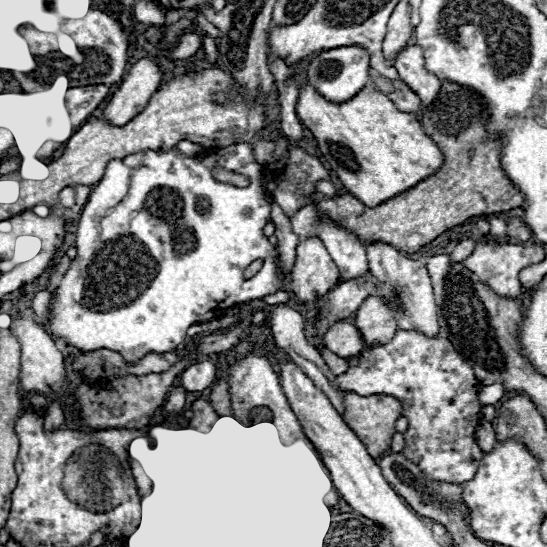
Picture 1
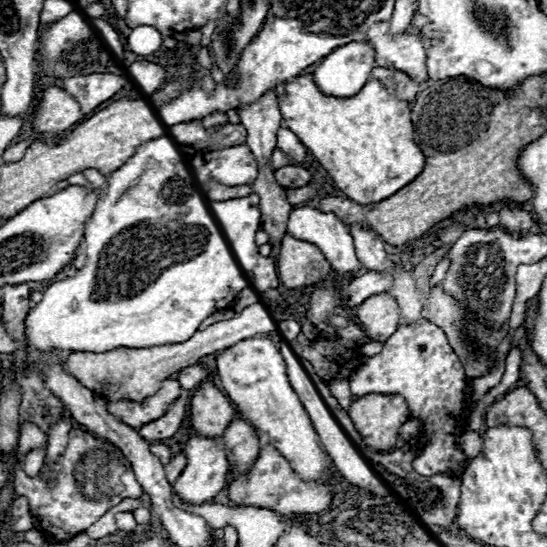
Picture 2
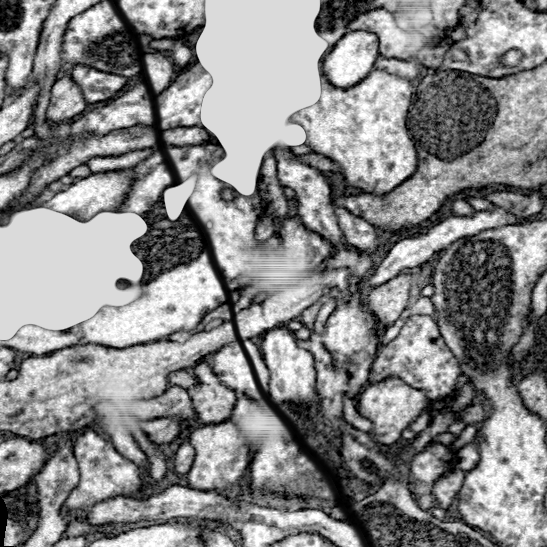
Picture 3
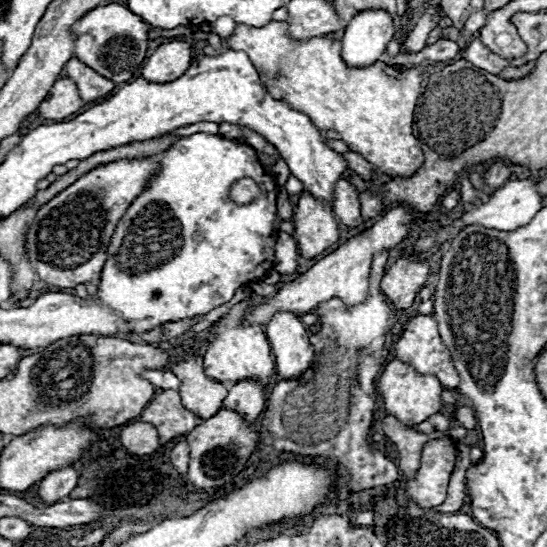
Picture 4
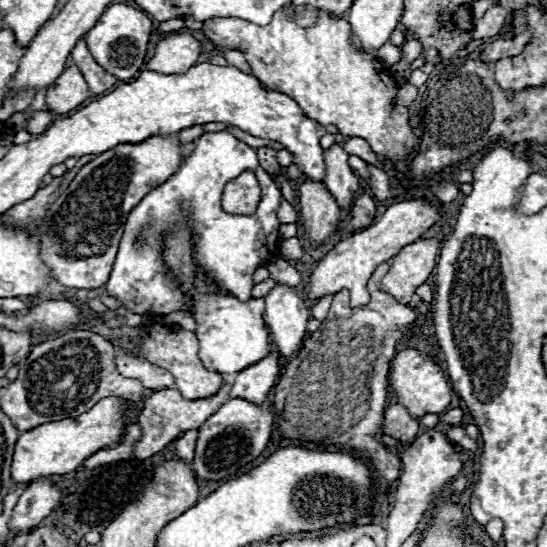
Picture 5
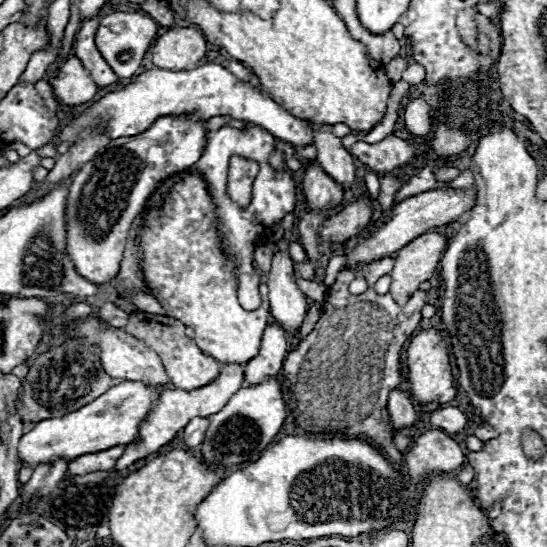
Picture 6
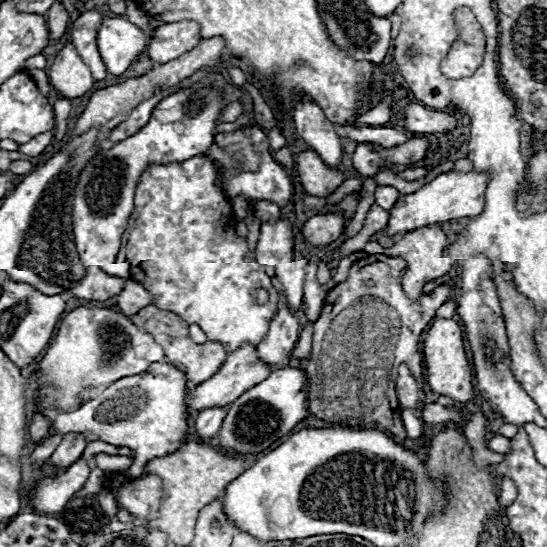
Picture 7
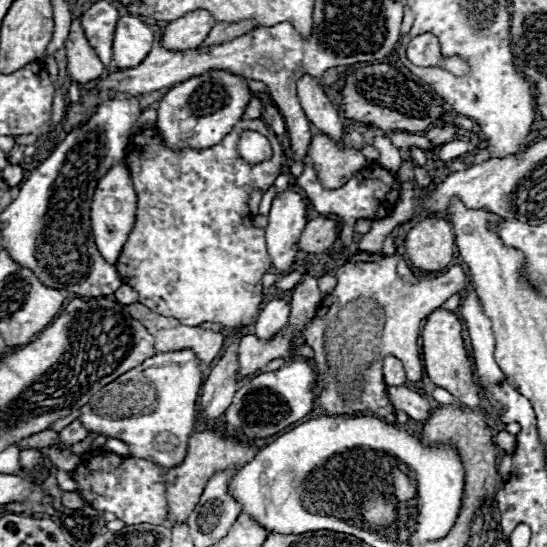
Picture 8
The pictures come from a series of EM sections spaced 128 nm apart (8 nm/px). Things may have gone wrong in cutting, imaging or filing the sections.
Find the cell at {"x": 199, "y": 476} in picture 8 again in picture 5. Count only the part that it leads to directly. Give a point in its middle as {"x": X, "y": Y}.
{"x": 129, "y": 543}

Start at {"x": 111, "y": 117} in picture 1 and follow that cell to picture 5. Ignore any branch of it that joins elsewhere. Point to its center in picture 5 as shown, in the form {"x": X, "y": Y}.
{"x": 177, "y": 55}

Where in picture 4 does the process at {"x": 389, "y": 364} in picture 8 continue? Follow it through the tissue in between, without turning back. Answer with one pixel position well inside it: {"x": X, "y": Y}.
{"x": 410, "y": 444}

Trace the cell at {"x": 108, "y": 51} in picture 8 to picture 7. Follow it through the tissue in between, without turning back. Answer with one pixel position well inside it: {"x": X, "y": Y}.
{"x": 84, "y": 29}

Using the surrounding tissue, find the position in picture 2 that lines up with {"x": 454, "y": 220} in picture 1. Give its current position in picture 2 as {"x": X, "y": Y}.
{"x": 449, "y": 224}

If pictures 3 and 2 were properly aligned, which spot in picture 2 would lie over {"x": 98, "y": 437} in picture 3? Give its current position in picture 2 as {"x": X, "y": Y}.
{"x": 96, "y": 437}

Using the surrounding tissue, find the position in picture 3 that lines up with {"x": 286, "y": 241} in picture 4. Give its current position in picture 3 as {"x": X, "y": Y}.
{"x": 276, "y": 246}

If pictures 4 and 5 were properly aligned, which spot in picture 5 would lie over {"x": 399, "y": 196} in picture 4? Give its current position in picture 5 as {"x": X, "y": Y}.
{"x": 399, "y": 196}

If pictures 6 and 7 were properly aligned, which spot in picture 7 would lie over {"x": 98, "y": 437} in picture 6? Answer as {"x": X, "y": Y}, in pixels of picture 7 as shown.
{"x": 106, "y": 437}

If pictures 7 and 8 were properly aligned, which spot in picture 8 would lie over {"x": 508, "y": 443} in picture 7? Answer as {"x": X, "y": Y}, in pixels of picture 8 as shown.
{"x": 500, "y": 443}

